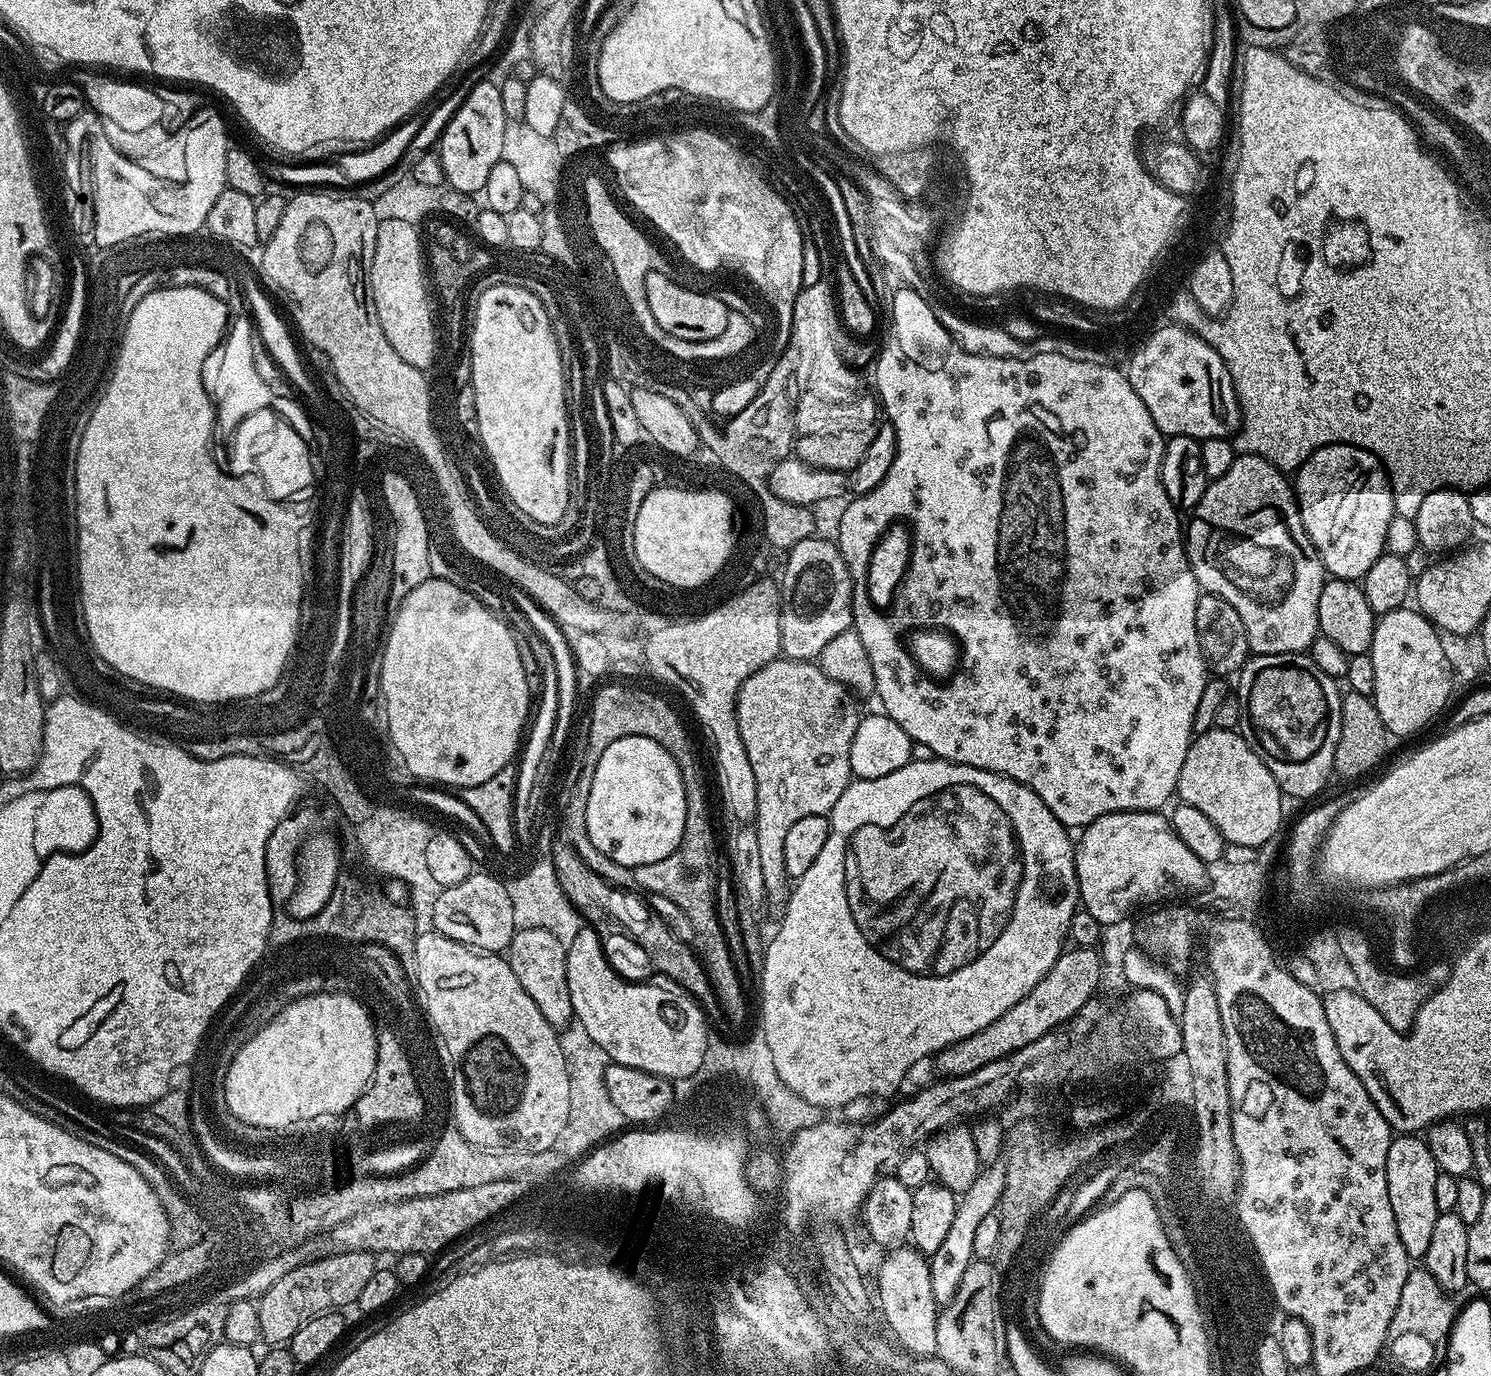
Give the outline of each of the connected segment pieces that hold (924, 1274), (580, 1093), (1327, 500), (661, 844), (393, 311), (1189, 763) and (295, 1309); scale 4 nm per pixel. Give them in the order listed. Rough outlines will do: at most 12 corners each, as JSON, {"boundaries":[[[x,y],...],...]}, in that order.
{"boundaries":[[[897,1246],[880,1264],[878,1307],[891,1339],[936,1355],[929,1257]],[[574,1022],[559,1033],[570,1110],[554,1148],[587,1153],[625,1127],[608,1055]],[[1327,444],[1296,469],[1302,526],[1363,581],[1396,515],[1374,453]],[[650,738],[606,746],[586,831],[628,868],[682,842],[678,762]],[[380,221],[368,286],[382,334],[423,370],[438,347],[415,224]],[[1236,730],[1193,739],[1175,795],[1225,841],[1272,844],[1286,800]],[[334,1253],[279,1278],[256,1304],[284,1346],[310,1318],[355,1305],[378,1267]]]}

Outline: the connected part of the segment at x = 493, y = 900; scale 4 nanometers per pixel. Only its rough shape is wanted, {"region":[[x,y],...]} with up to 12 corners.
{"region":[[473,871],[438,894],[430,924],[503,953],[517,930],[505,881]]}

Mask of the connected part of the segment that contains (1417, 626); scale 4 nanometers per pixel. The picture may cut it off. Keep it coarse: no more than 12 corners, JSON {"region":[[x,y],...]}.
{"region":[[1415,607],[1377,619],[1371,697],[1393,737],[1454,696],[1441,633]]}

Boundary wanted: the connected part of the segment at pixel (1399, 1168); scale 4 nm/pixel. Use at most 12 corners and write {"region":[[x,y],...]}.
{"region":[[1400,1134],[1386,1154],[1390,1210],[1409,1261],[1423,1261],[1438,1169],[1427,1139]]}

